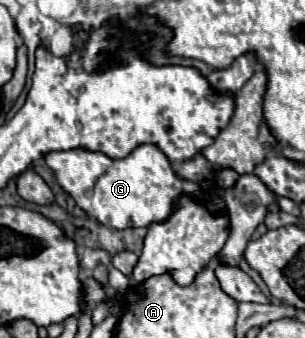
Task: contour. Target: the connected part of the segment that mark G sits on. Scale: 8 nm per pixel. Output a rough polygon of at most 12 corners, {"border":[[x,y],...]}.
{"border":[[156,145],[124,159],[88,149],[42,159],[76,205],[104,227],[148,227],[184,193]]}

